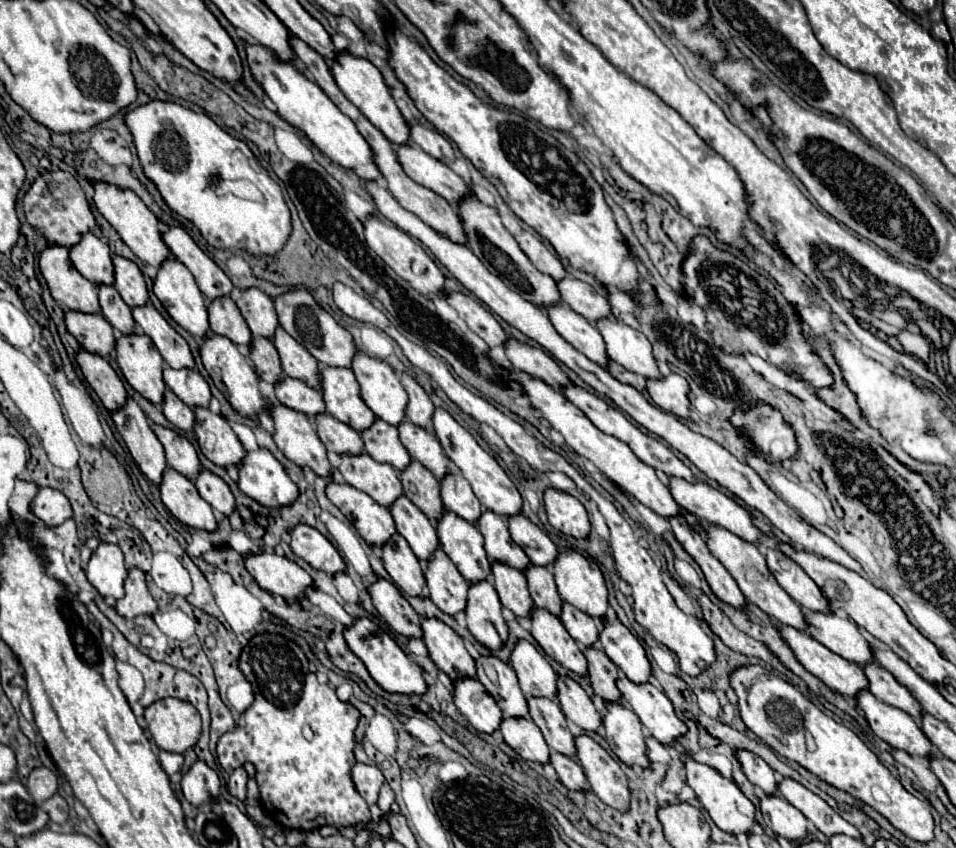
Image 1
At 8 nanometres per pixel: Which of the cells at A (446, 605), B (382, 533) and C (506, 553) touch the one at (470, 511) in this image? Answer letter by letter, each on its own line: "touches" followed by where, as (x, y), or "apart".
A: apart
B: apart
C: touches (479, 515)

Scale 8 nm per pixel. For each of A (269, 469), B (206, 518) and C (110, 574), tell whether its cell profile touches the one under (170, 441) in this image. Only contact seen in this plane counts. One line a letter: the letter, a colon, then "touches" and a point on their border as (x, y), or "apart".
A: apart
B: touches (180, 472)
C: apart

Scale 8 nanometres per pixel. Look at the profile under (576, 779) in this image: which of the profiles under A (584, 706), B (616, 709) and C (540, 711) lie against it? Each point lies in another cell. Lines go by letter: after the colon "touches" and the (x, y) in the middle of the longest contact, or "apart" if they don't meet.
A: apart
B: apart
C: touches (562, 753)

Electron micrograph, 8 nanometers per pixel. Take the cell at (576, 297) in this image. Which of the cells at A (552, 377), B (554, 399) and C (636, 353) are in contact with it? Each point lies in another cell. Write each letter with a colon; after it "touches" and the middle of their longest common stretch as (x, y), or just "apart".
A: apart
B: apart
C: touches (603, 319)

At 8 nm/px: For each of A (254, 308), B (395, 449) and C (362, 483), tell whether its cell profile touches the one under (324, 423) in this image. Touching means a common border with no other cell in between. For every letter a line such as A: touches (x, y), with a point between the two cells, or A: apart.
A: apart
B: touches (362, 441)
C: touches (351, 453)

